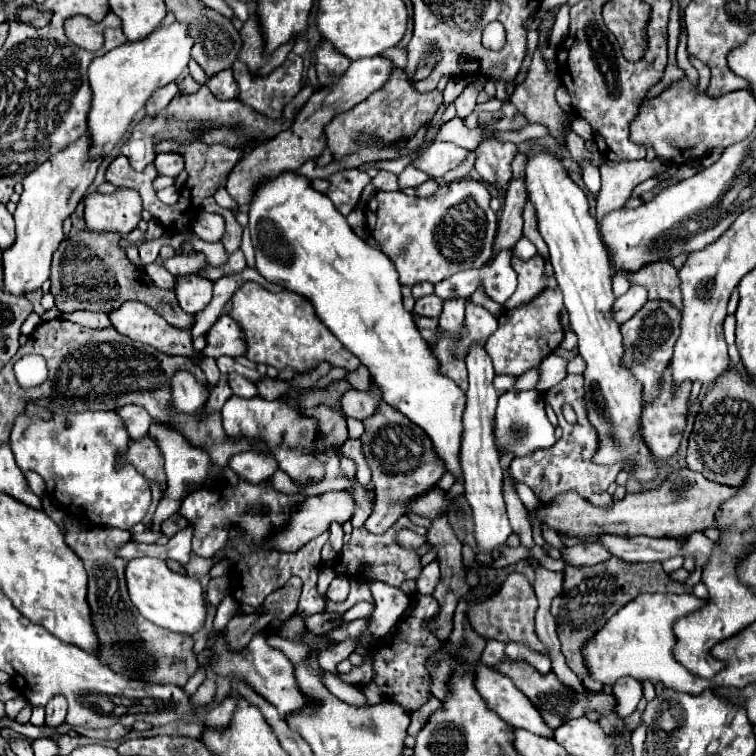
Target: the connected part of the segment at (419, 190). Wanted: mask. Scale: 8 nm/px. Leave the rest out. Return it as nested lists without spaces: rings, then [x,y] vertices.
[[[428,180],[416,188],[406,188],[406,194],[414,194],[414,196],[420,196],[420,198],[426,198],[426,196],[432,196],[436,190],[438,190],[438,182],[436,180]]]

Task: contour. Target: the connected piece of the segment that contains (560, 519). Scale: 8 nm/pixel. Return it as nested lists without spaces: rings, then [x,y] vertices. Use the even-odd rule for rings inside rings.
[[[680,468],[666,476],[666,480],[646,492],[626,494],[622,500],[614,500],[612,506],[596,506],[582,498],[576,490],[560,492],[552,502],[544,502],[534,510],[528,510],[528,520],[538,520],[542,526],[550,526],[556,532],[574,538],[598,538],[602,534],[614,536],[672,536],[688,538],[694,532],[704,532],[708,528],[718,528],[716,512],[724,500],[738,494],[738,488],[716,484],[706,480],[700,472]]]

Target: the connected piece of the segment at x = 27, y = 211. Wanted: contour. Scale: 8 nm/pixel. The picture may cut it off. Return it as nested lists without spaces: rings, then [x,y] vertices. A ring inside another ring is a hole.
[[[84,134],[76,144],[72,144],[72,148],[60,152],[60,156],[52,156],[52,160],[46,160],[44,164],[40,164],[40,168],[32,170],[24,178],[24,192],[20,194],[20,202],[16,204],[14,212],[16,240],[2,252],[4,292],[12,296],[24,296],[38,290],[48,280],[52,254],[64,238],[62,222],[86,196],[86,190],[96,176],[98,164],[100,160],[88,160],[88,134]]]

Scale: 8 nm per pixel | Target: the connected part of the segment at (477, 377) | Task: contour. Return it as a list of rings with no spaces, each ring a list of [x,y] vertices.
[[[482,346],[470,348],[466,356],[466,366],[468,366],[468,392],[466,392],[466,408],[464,408],[464,432],[462,432],[462,444],[460,444],[460,468],[464,474],[466,482],[466,502],[472,508],[474,516],[474,538],[478,544],[480,552],[488,550],[498,550],[504,546],[506,538],[512,534],[508,516],[506,516],[506,506],[502,498],[502,468],[500,468],[500,454],[496,452],[494,440],[492,440],[492,424],[494,424],[494,410],[496,410],[496,400],[498,392],[492,384],[494,378],[494,368],[492,360],[486,354]]]

